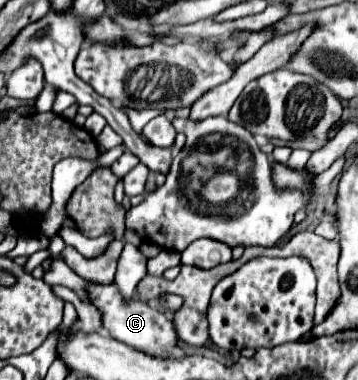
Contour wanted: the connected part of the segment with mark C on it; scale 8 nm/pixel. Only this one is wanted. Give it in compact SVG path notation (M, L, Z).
M113 283L89 285L87 297L89 297L89 303L97 307L101 313L101 327L117 341L131 345L135 349L143 349L145 353L151 353L151 355L161 355L161 357L171 357L173 351L177 349L177 333L173 331L171 321L165 317L165 313L157 311L149 303L143 303L139 299L123 301L119 289L115 289Z

